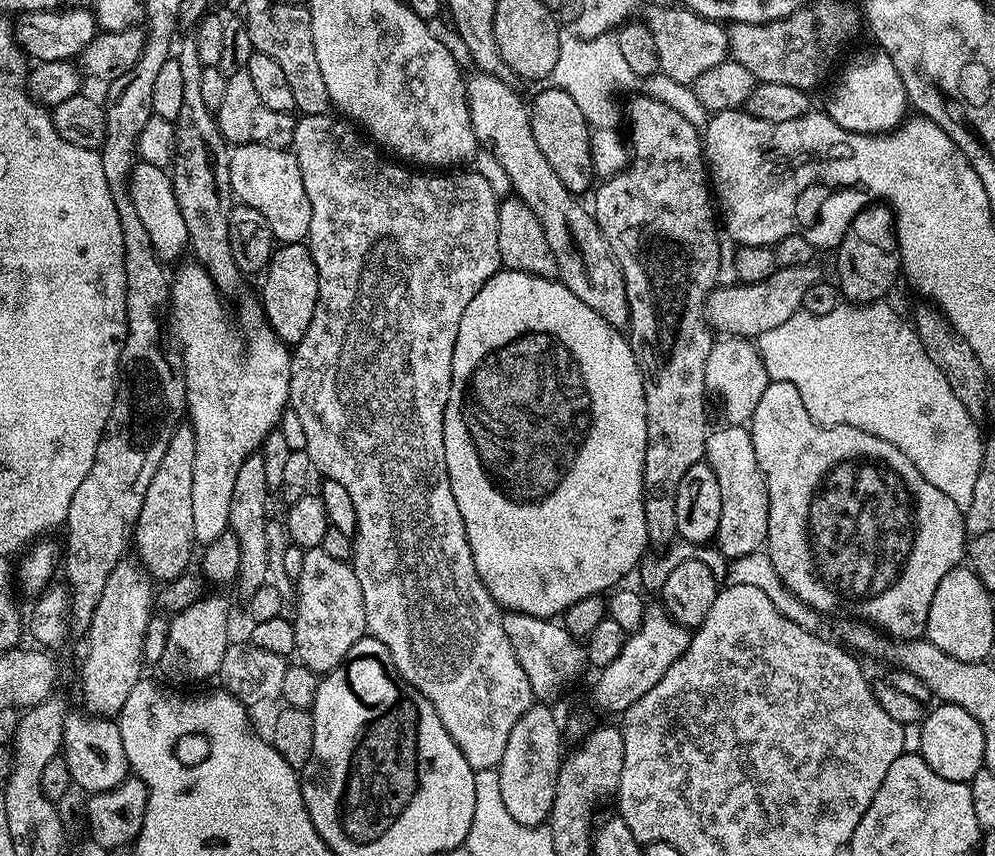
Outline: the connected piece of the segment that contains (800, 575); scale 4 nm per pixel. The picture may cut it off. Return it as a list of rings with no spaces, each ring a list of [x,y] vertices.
[[[769,380],[766,391],[758,401],[758,407],[754,410],[750,421],[750,431],[754,442],[754,455],[758,457],[758,466],[764,475],[766,490],[770,498],[770,518],[768,519],[768,539],[766,541],[766,553],[768,560],[772,563],[772,568],[776,571],[776,576],[805,604],[808,608],[820,612],[824,608],[827,600],[832,600],[835,596],[841,596],[844,600],[856,604],[855,615],[861,621],[871,622],[881,633],[887,634],[898,640],[914,640],[924,636],[924,623],[930,612],[930,602],[934,598],[934,590],[938,590],[938,582],[946,578],[946,574],[952,568],[961,567],[965,559],[964,550],[964,512],[934,482],[926,482],[898,450],[898,446],[890,446],[882,438],[874,438],[874,434],[866,434],[866,430],[858,430],[854,426],[845,424],[834,424],[825,426],[817,424],[810,418],[806,406],[802,406],[802,394],[790,382],[785,380]]]

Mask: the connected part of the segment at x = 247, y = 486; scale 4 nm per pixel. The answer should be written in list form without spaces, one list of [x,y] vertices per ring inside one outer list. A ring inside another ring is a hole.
[[[253,454],[242,462],[242,470],[238,470],[238,478],[234,478],[234,494],[230,502],[230,522],[228,527],[238,538],[240,561],[238,562],[238,585],[240,584],[241,597],[246,598],[264,584],[267,569],[266,528],[270,515],[264,509],[270,489],[266,482],[263,455]]]

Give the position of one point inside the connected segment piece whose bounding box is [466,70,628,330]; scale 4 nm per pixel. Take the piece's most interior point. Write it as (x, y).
(499, 116)

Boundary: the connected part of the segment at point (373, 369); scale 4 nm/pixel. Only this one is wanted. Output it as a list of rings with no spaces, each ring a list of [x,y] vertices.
[[[332,114],[300,116],[296,122],[294,138],[292,139],[290,148],[298,158],[298,166],[302,170],[302,186],[306,186],[306,198],[310,198],[310,210],[312,213],[310,214],[310,230],[308,231],[306,243],[310,254],[314,258],[314,266],[318,266],[318,302],[314,306],[314,318],[310,318],[310,326],[306,326],[306,334],[294,345],[294,351],[292,352],[292,373],[290,374],[290,394],[288,395],[290,412],[291,415],[292,412],[296,415],[296,420],[300,423],[300,432],[304,435],[303,451],[310,454],[314,466],[318,466],[321,477],[333,480],[334,482],[340,482],[346,488],[347,493],[350,494],[351,501],[354,502],[357,524],[352,541],[352,559],[350,563],[354,574],[358,578],[358,586],[362,586],[362,602],[366,606],[368,632],[374,638],[378,638],[378,642],[382,642],[382,646],[386,646],[386,650],[390,650],[390,658],[394,658],[394,666],[398,670],[400,677],[410,686],[414,686],[414,690],[418,690],[434,706],[438,718],[442,718],[442,726],[446,726],[446,734],[450,734],[450,738],[454,738],[458,750],[462,750],[462,754],[466,756],[466,762],[470,762],[470,766],[477,770],[481,768],[496,768],[499,765],[502,754],[506,750],[506,742],[510,739],[510,730],[514,730],[514,722],[518,722],[518,718],[528,708],[532,707],[534,697],[530,690],[530,678],[526,678],[526,670],[522,670],[522,666],[518,663],[518,658],[514,658],[514,650],[510,646],[510,638],[506,638],[506,630],[502,630],[502,609],[486,590],[486,586],[474,566],[470,542],[466,538],[466,526],[462,522],[462,514],[458,514],[458,502],[454,502],[454,494],[450,490],[450,478],[446,470],[446,446],[444,445],[444,411],[446,410],[446,402],[450,394],[450,386],[452,385],[452,359],[454,358],[454,346],[458,338],[458,322],[462,322],[462,314],[466,314],[466,306],[470,306],[470,298],[474,298],[474,294],[478,294],[478,290],[482,290],[485,282],[495,272],[501,271],[502,268],[500,255],[498,254],[498,210],[500,209],[498,197],[494,190],[490,188],[490,183],[486,182],[486,178],[480,176],[477,171],[469,170],[469,172],[460,172],[464,170],[456,170],[451,174],[429,174],[424,170],[413,170],[411,167],[405,166],[403,163],[381,154],[355,127],[349,126],[343,119],[337,118]]]

